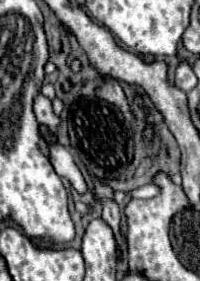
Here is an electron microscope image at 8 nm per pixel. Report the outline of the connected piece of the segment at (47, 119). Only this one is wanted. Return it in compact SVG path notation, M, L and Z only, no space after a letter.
M39 94L35 98L35 116L37 116L37 122L39 124L47 124L47 128L51 128L51 132L59 132L59 124L61 124L61 118L53 112L53 106L51 106L51 100L45 98L43 94Z

